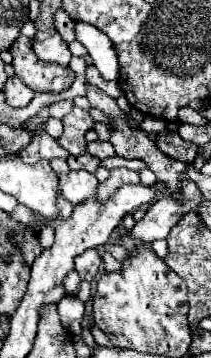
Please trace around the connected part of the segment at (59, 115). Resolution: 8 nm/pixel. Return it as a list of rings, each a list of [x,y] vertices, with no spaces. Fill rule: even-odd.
[[[61,100],[56,102],[49,108],[50,116],[61,120],[69,113],[73,106],[74,103],[72,100]]]

